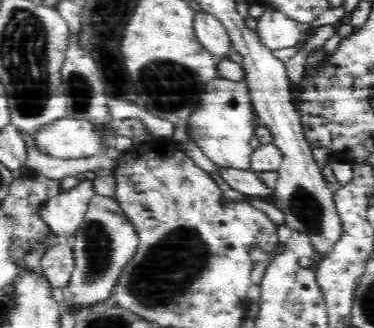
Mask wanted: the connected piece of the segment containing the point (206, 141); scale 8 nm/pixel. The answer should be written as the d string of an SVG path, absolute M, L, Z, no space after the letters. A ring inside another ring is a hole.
M222 78L207 85L206 92L202 99L202 104L189 116L188 130L191 139L200 147L204 154L211 159L220 169L234 169L250 171L251 154L254 148L251 148L250 141L253 136L252 123L253 108L249 100L249 91L247 82L231 82Z

